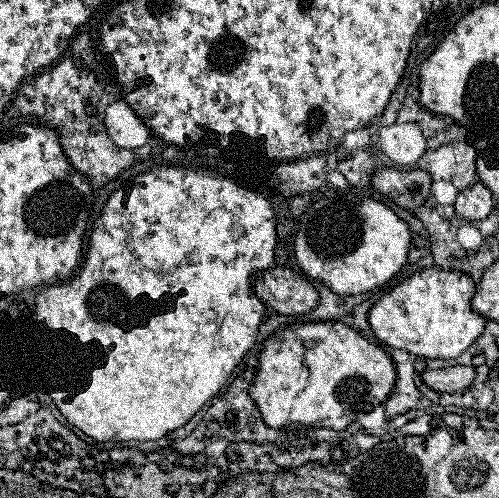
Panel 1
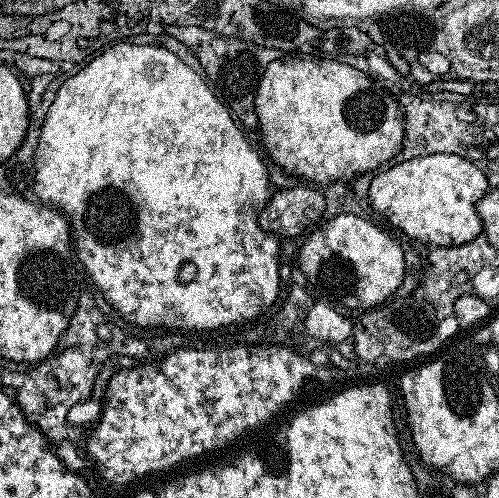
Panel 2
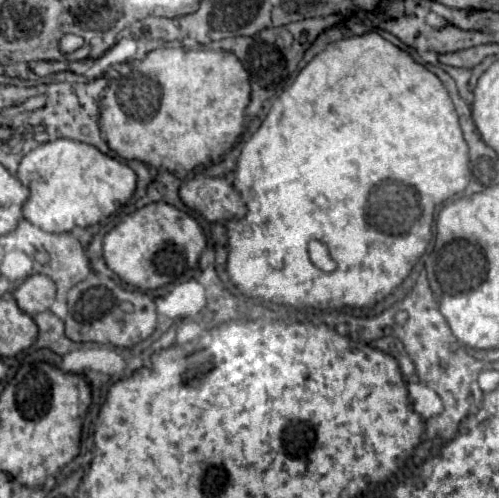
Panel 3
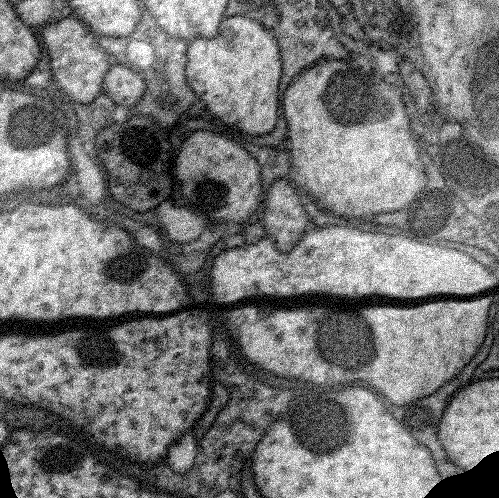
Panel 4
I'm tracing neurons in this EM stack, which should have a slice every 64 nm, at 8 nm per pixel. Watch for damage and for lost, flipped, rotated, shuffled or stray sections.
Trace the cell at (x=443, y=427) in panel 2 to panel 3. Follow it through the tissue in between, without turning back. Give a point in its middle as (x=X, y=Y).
(x=35, y=431)

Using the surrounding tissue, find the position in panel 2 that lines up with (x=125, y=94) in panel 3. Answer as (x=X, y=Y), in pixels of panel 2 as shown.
(x=379, y=105)

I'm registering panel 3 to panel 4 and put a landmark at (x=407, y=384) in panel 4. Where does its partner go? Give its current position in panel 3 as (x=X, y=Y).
(x=451, y=166)

